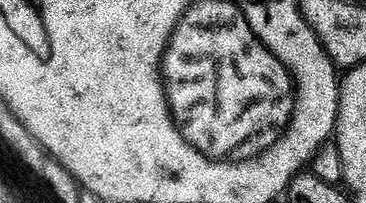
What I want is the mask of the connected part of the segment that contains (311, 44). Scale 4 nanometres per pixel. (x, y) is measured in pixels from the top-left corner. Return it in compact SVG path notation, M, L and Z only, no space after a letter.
M311 23L307 24L306 32L300 32L296 36L296 44L294 46L286 46L286 48L274 48L278 52L278 56L288 62L294 70L296 76L302 84L304 90L304 106L306 110L298 110L298 120L296 120L296 128L294 128L294 138L286 138L282 144L278 144L264 160L262 164L270 164L270 156L282 156L284 158L284 166L288 164L288 177L293 181L301 175L304 167L309 167L313 163L310 154L314 154L314 150L322 150L327 140L333 139L336 122L340 118L340 85L341 77L338 75L338 69L333 64L328 53L324 50L321 37L318 35L317 29Z

